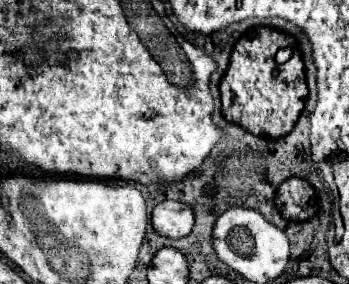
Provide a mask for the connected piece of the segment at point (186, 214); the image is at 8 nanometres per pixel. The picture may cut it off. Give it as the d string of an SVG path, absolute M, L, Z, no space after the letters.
M164 200L152 212L152 226L166 238L184 238L194 228L194 210L184 202Z

